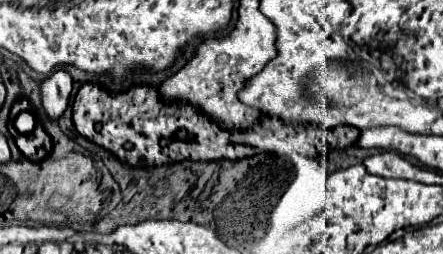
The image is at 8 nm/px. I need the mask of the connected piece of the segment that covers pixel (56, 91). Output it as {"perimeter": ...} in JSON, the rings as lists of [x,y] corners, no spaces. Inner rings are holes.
{"perimeter":[[[60,69],[42,81],[40,91],[42,91],[42,105],[48,119],[58,121],[64,109],[68,107],[68,99],[72,91],[72,77],[64,69]]]}

